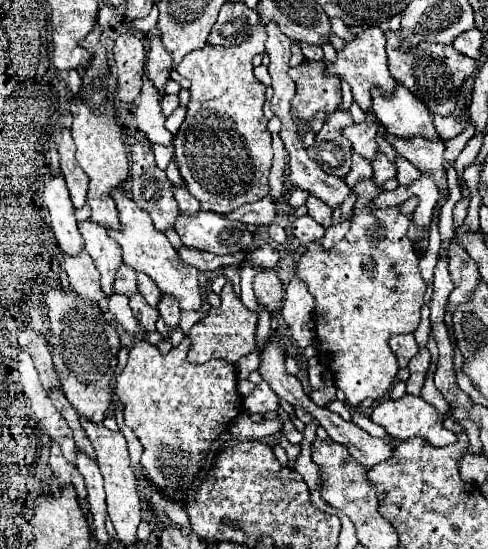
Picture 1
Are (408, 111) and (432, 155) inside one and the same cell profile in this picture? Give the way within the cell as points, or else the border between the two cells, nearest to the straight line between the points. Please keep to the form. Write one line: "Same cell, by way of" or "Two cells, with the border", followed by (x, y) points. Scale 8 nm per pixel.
Two cells, with the border (385, 133), (391, 134), (396, 138), (403, 138), (404, 140), (411, 140), (417, 137), (427, 138), (431, 141), (441, 139)

